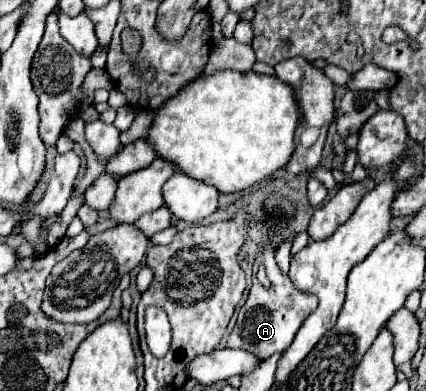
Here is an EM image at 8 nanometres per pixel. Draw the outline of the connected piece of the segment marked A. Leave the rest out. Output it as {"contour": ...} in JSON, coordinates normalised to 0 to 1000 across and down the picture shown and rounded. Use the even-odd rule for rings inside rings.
{"contour":[[[627,619],[617,629],[617,650],[608,655],[608,665],[622,675],[627,691],[627,711],[636,716],[636,742],[622,742],[608,716],[594,711],[594,731],[585,747],[580,772],[566,783],[561,793],[561,813],[556,829],[547,839],[547,849],[533,864],[533,885],[538,890],[570,890],[594,900],[608,916],[631,916],[646,900],[664,900],[678,890],[678,880],[688,875],[702,834],[716,824],[716,813],[744,788],[744,757],[725,752],[725,747],[702,747],[692,742],[688,721],[678,716],[674,701],[664,701],[646,670],[646,639],[641,624]]]}

